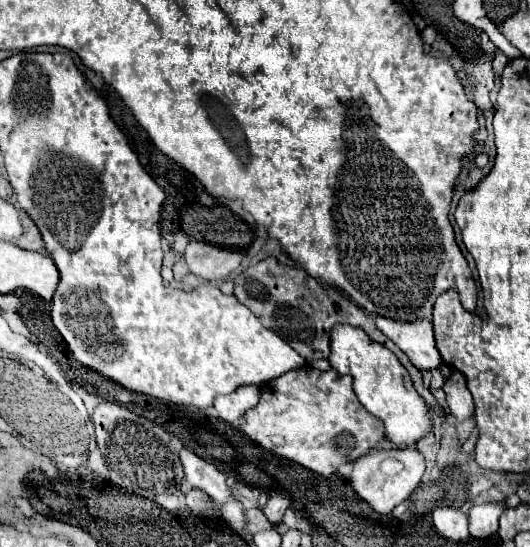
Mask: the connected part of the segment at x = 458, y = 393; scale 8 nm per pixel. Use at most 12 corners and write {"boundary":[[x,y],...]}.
{"boundary":[[451,371],[443,391],[457,423],[473,417],[473,395],[465,377]]}

